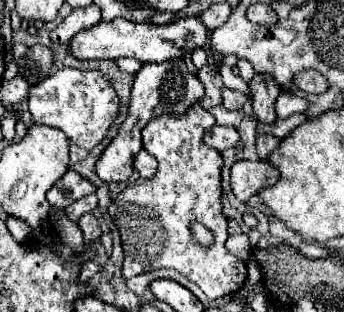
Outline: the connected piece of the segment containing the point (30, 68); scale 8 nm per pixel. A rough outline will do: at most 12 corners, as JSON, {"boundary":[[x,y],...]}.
{"boundary":[[30,47],[18,59],[18,75],[40,83],[50,75],[52,51]]}

